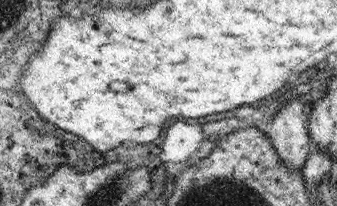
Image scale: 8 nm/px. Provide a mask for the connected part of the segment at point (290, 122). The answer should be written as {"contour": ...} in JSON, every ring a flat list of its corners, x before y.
{"contour":[[290,101,278,113,274,113,270,129,266,131,266,137,270,143,274,143,288,171,302,169,304,161,314,149,308,135,308,115,310,113,306,113,300,101]]}

